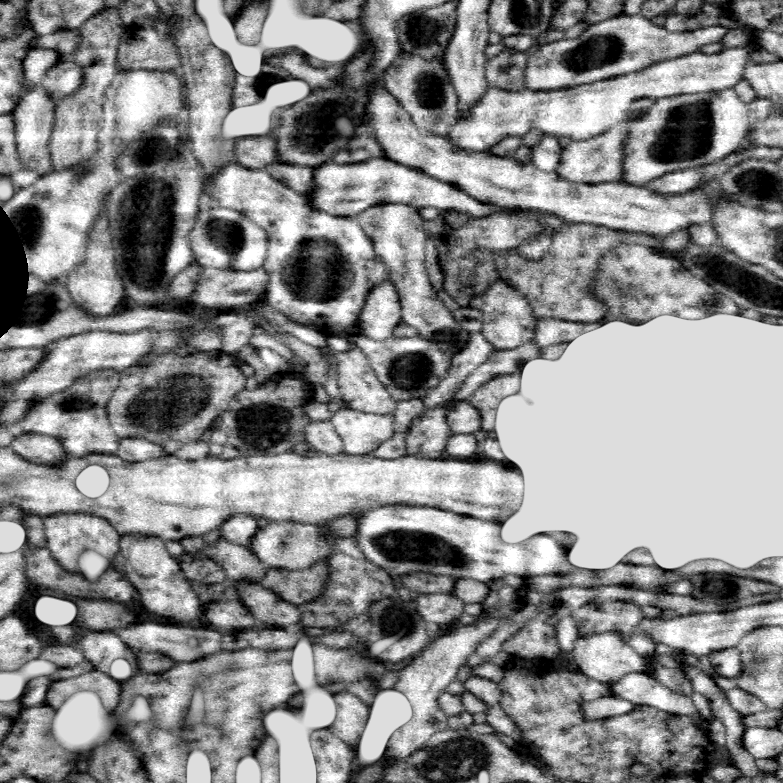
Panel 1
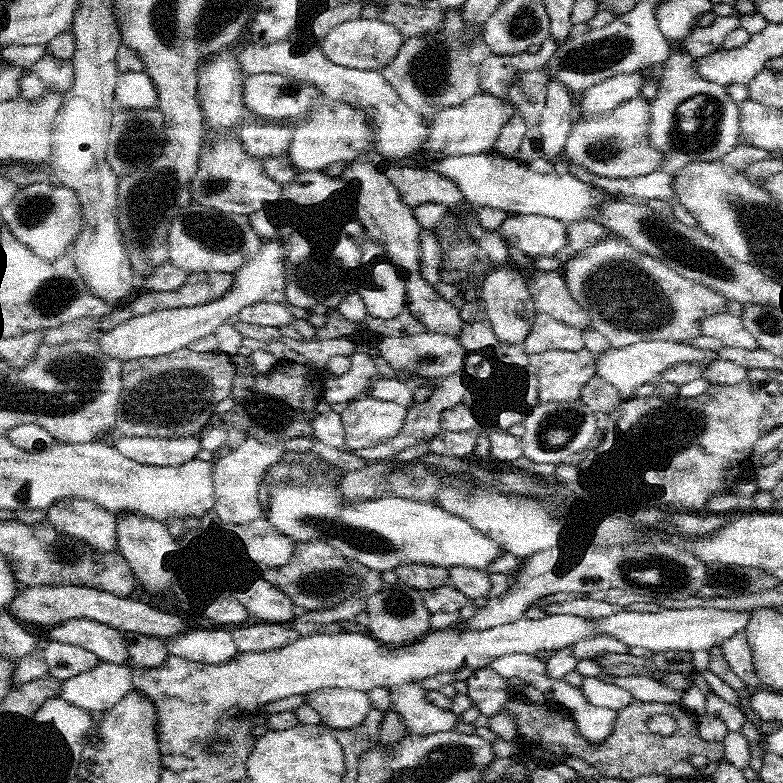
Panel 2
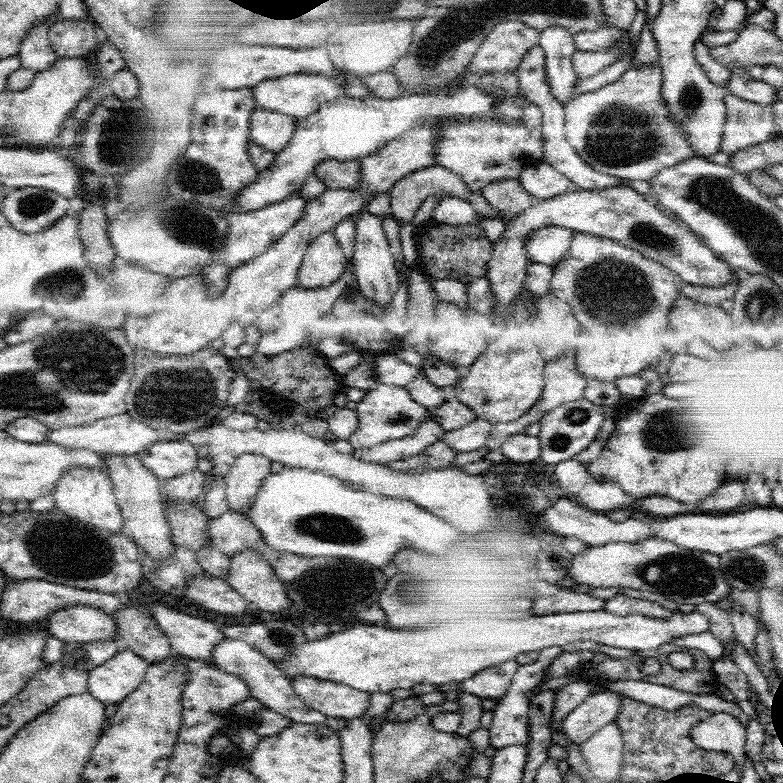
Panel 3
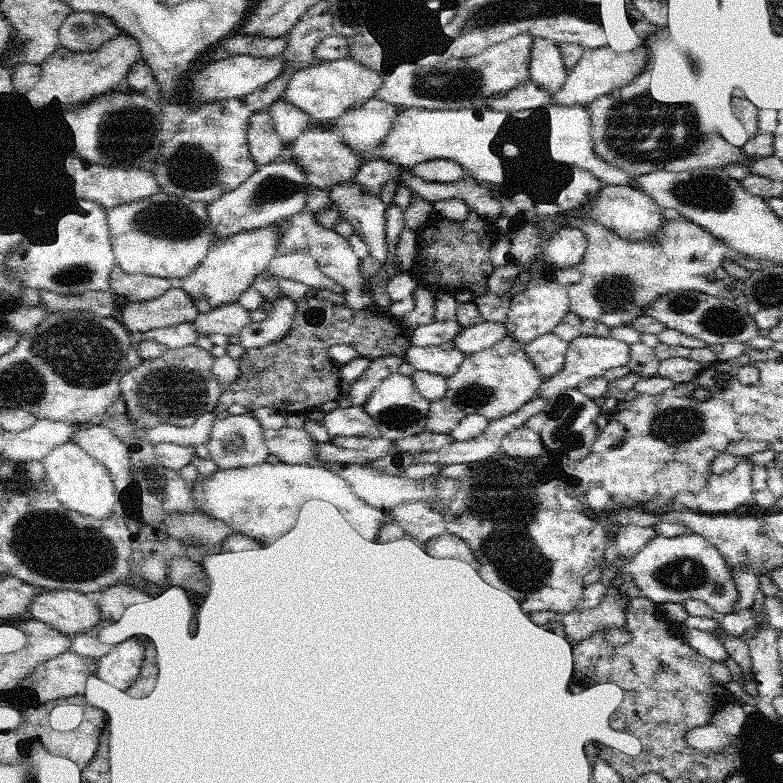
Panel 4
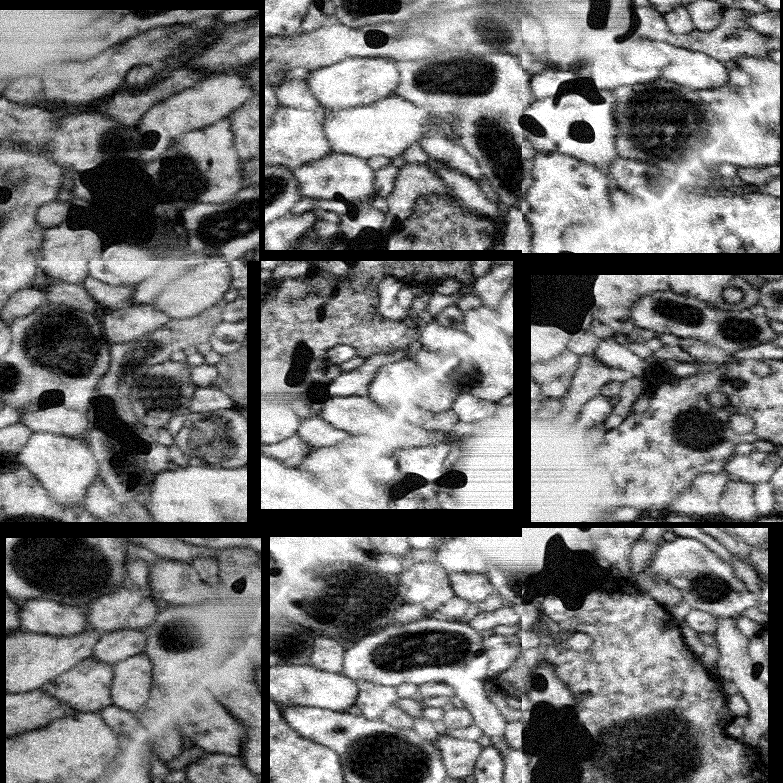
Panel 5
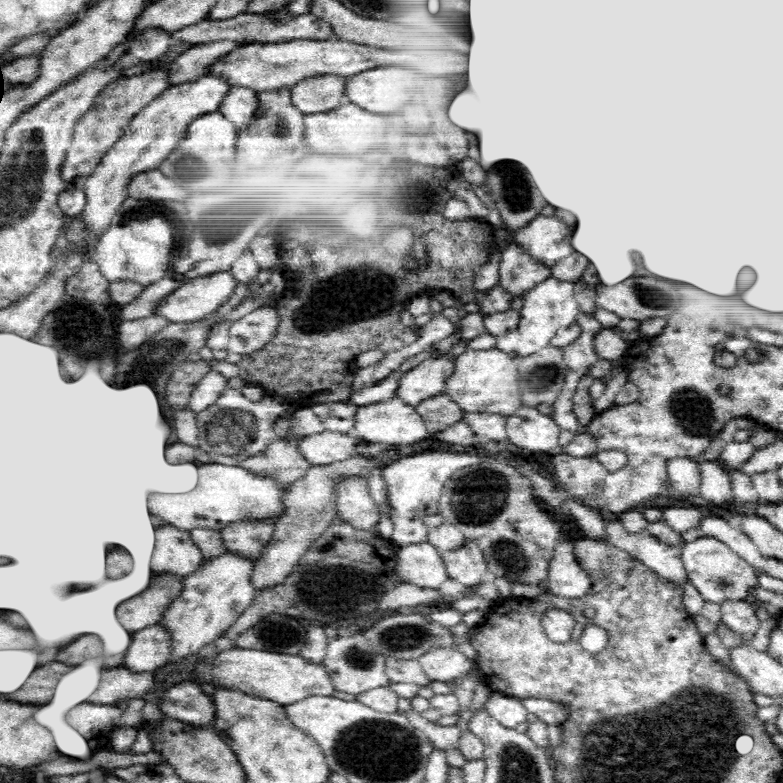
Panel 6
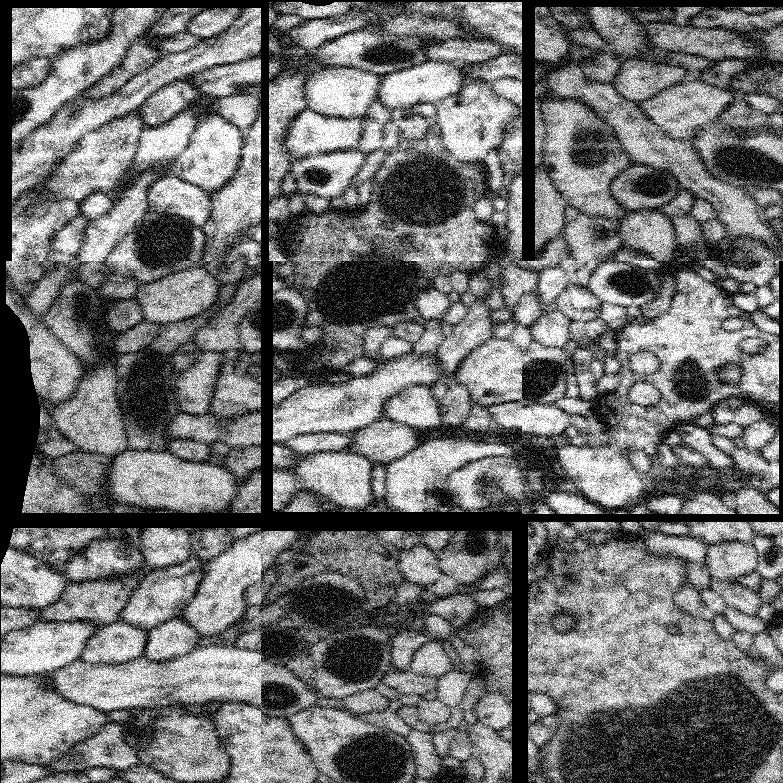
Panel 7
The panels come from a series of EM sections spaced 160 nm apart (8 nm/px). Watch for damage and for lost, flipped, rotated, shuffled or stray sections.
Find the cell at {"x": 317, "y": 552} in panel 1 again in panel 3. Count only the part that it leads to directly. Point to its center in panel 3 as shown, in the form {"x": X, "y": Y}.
{"x": 231, "y": 532}

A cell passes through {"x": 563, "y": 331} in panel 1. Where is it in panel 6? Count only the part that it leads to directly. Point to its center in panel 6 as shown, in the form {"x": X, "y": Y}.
{"x": 542, "y": 375}

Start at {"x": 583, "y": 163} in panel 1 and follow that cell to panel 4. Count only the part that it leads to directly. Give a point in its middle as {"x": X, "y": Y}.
{"x": 655, "y": 124}

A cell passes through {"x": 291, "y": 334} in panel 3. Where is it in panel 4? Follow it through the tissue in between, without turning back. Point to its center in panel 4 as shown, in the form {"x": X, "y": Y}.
{"x": 277, "y": 325}

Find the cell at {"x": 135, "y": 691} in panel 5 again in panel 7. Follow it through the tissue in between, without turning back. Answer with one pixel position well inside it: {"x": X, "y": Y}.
{"x": 174, "y": 638}

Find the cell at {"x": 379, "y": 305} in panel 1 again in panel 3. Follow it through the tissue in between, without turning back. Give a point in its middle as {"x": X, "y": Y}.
{"x": 375, "y": 278}

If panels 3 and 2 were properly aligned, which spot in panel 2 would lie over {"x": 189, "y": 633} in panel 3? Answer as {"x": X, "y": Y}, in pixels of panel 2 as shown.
{"x": 182, "y": 633}

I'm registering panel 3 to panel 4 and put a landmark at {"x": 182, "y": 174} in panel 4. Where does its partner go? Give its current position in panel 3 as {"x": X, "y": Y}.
{"x": 175, "y": 174}

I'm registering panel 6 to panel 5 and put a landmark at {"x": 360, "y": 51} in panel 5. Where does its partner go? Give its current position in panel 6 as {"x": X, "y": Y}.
{"x": 360, "y": 59}

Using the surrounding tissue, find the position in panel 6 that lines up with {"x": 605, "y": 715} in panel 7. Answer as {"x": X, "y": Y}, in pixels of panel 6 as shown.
{"x": 600, "y": 716}

